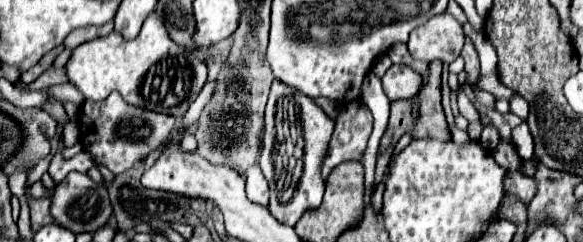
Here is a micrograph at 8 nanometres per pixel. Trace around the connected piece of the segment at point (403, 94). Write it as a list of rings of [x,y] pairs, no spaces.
[[[393,65],[383,77],[383,89],[391,101],[413,99],[419,93],[423,77],[407,65]]]

